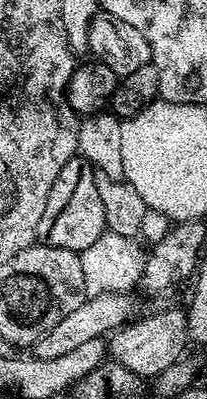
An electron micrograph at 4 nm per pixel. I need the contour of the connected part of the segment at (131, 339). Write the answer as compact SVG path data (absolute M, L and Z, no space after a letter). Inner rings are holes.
M166 308L138 321L127 322L117 329L108 340L108 356L113 363L132 370L137 376L155 378L183 359L182 351L188 347L186 330L187 313L182 308Z

